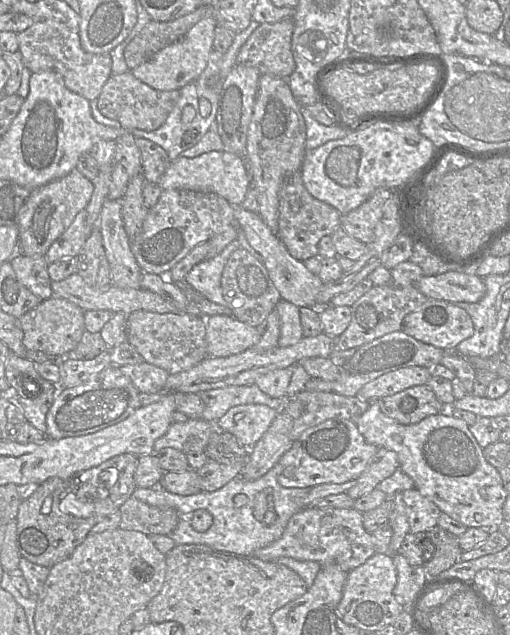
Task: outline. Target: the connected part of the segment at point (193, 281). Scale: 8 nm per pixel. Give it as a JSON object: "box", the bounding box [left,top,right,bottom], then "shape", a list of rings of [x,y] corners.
{"box":[185,240,240,306],"shape":[[[234,240],[214,258],[201,261],[186,275],[185,283],[207,300],[225,306],[221,288],[222,272],[230,255],[240,247],[238,240]]]}

